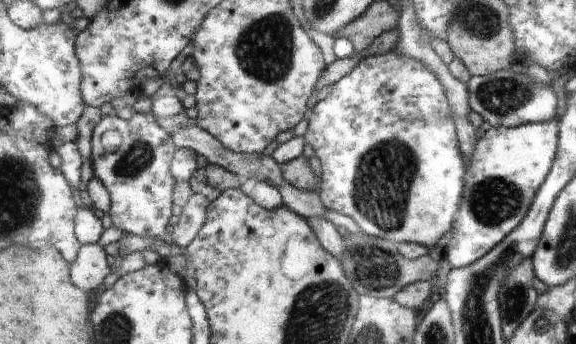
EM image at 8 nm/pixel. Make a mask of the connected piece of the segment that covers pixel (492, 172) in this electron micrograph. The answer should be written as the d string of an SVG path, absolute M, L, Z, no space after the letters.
M557 117L517 127L492 127L479 135L467 169L466 200L461 200L462 212L458 212L458 220L446 236L450 240L442 248L442 259L448 260L452 269L468 267L488 254L522 222L554 162L559 120Z

